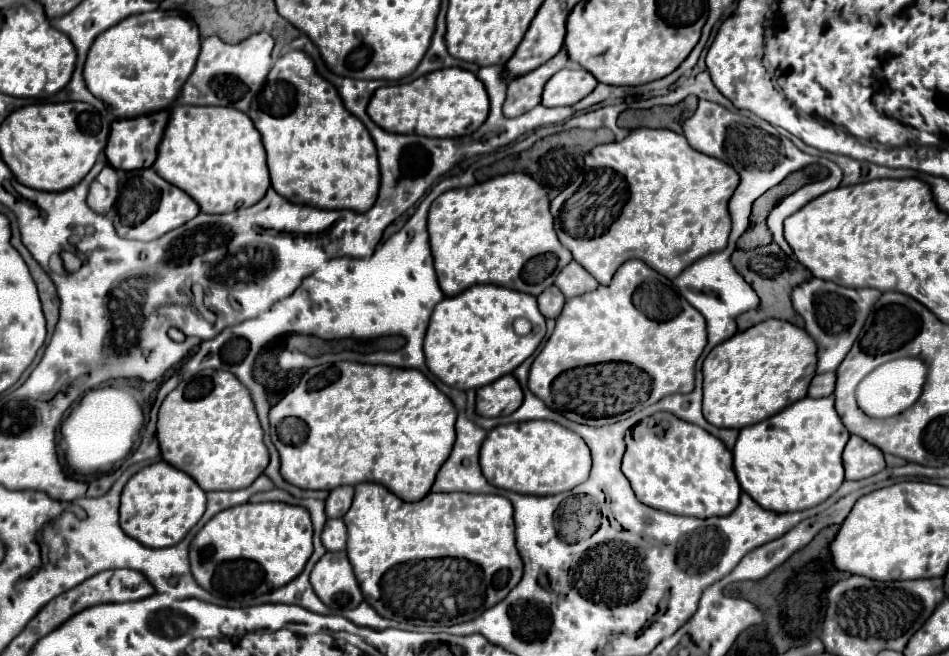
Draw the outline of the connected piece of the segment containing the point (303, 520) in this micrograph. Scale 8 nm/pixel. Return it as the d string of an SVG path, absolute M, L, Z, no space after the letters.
M284 502L240 504L218 512L190 542L194 580L214 596L248 606L256 596L294 580L312 554L312 522L308 510Z

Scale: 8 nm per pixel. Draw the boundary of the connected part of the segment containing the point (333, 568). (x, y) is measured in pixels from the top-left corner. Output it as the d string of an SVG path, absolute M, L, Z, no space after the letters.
M326 552L314 566L310 584L318 598L334 610L356 608L362 602L362 594L346 552Z

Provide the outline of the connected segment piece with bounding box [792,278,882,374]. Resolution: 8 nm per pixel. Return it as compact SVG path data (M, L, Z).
M812 278L794 288L792 306L804 318L804 324L806 324L804 328L818 346L818 370L816 370L818 374L836 372L836 368L840 366L840 362L846 358L848 350L852 348L852 342L858 338L880 294L882 294L880 290L872 290L872 288L854 290L854 288L844 288L820 278Z

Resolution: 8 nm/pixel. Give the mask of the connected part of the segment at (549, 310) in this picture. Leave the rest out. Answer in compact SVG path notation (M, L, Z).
M550 286L548 290L544 290L544 294L540 294L536 300L538 300L538 310L544 314L544 318L558 318L566 302L564 294L560 294L556 286Z

